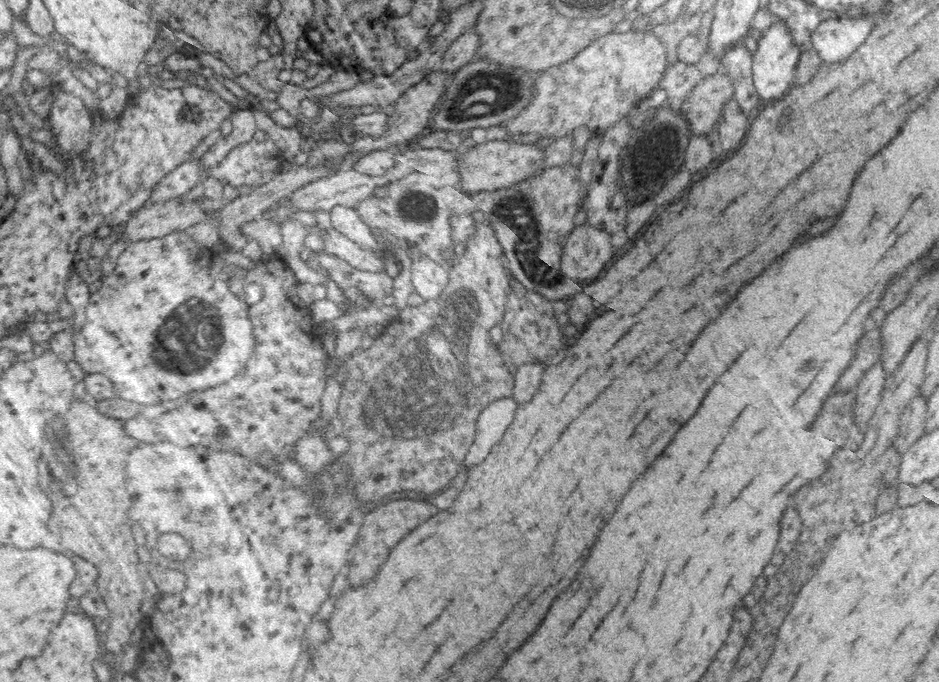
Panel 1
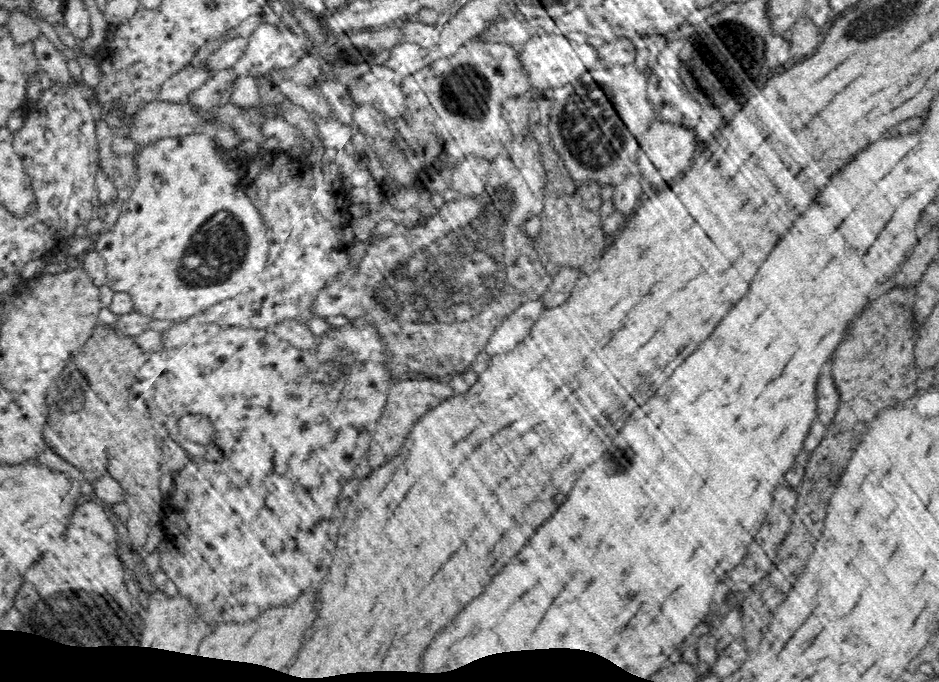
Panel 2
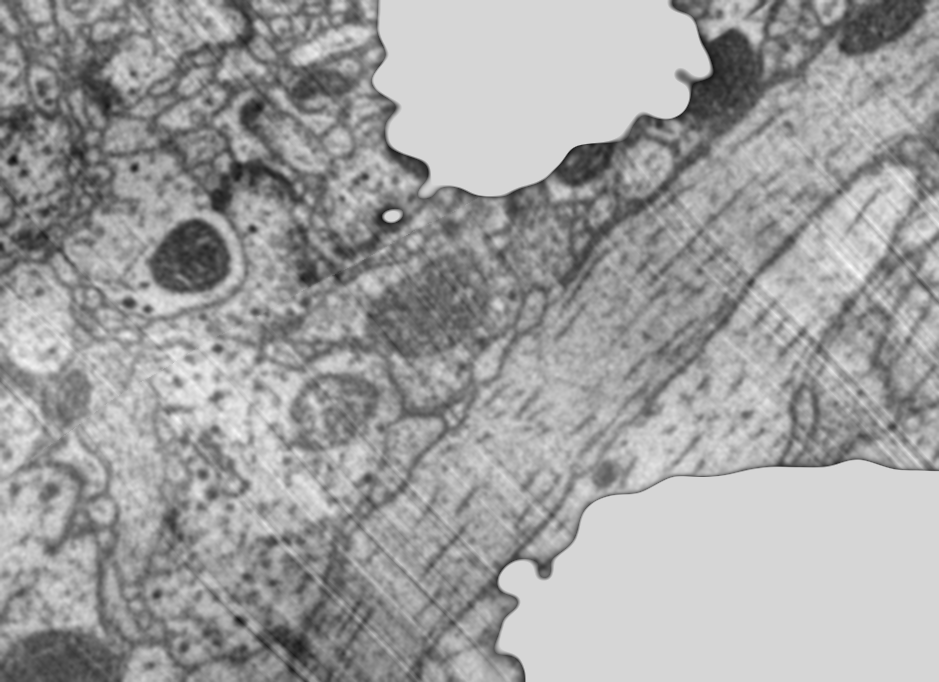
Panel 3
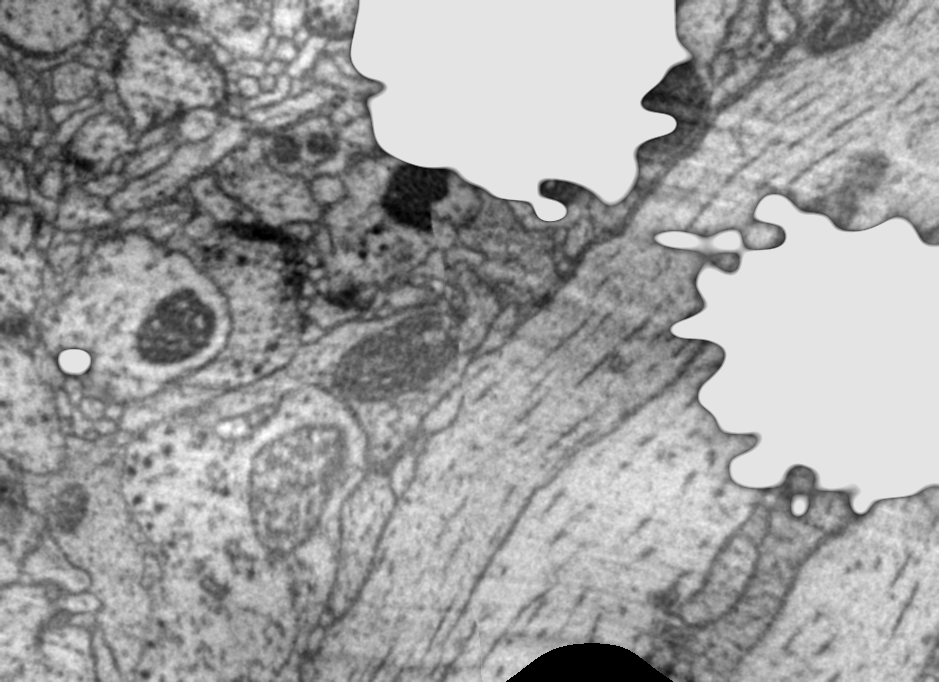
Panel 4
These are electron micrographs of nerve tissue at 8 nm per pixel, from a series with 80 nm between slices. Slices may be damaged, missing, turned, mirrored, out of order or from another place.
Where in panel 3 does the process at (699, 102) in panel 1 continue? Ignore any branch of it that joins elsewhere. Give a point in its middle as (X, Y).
(784, 21)

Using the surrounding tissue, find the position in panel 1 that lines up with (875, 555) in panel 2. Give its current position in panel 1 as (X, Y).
(819, 673)

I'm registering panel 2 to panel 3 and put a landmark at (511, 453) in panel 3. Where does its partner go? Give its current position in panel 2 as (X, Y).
(513, 432)

